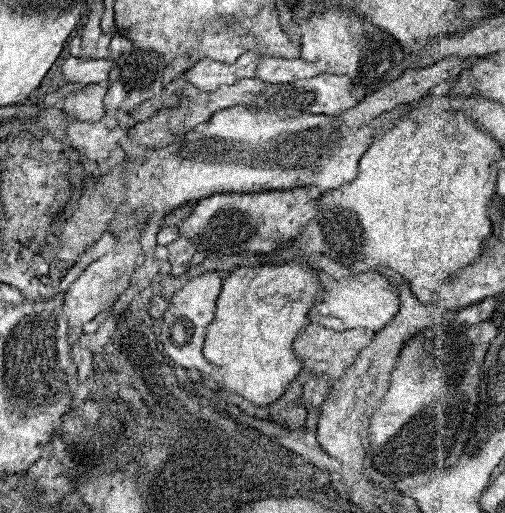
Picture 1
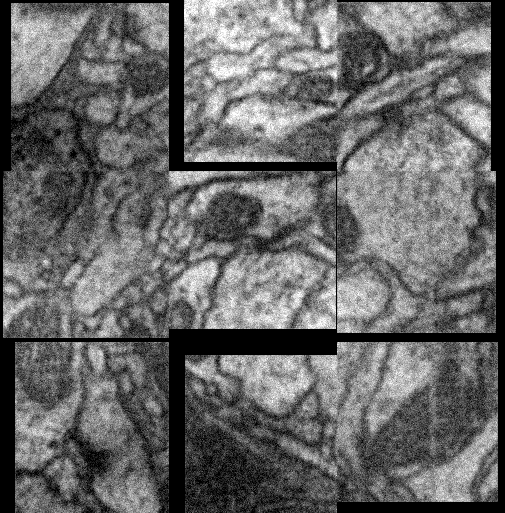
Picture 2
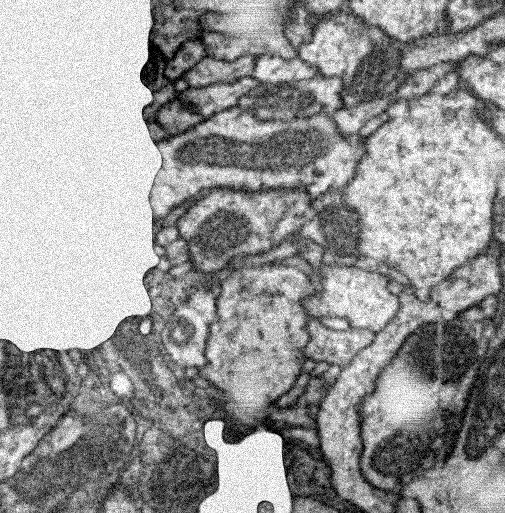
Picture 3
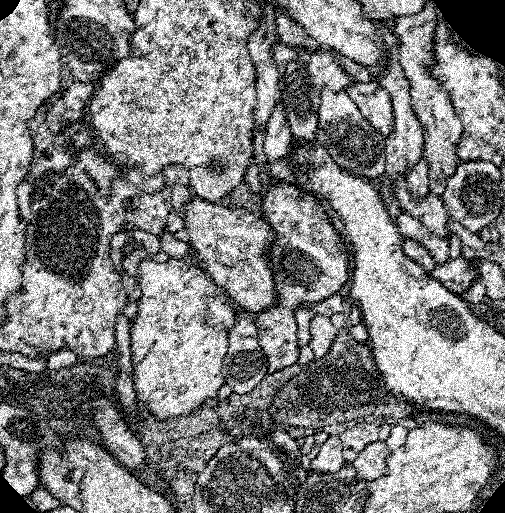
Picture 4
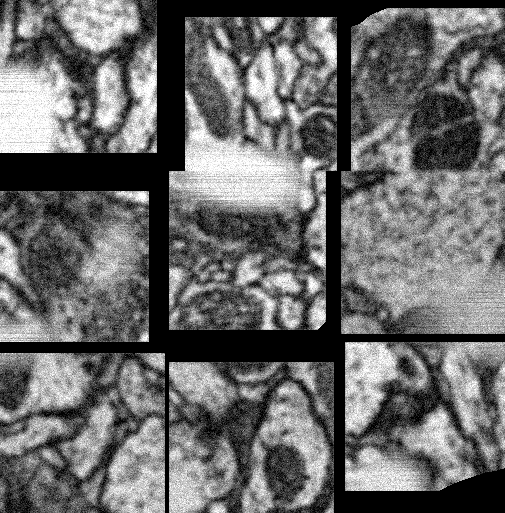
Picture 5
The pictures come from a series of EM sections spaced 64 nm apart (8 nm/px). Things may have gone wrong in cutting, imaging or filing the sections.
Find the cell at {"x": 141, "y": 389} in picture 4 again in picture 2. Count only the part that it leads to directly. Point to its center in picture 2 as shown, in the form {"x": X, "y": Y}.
{"x": 260, "y": 291}

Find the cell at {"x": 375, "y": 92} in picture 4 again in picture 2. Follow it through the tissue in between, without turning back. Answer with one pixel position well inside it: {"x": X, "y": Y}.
{"x": 302, "y": 60}

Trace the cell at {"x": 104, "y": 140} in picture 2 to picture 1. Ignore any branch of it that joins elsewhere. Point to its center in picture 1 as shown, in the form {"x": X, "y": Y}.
{"x": 93, "y": 139}

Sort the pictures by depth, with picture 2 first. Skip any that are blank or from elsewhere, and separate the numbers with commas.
2, 1, 3, 5, 4

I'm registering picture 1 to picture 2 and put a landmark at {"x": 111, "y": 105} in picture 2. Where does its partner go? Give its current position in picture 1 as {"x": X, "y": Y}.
{"x": 100, "y": 103}

